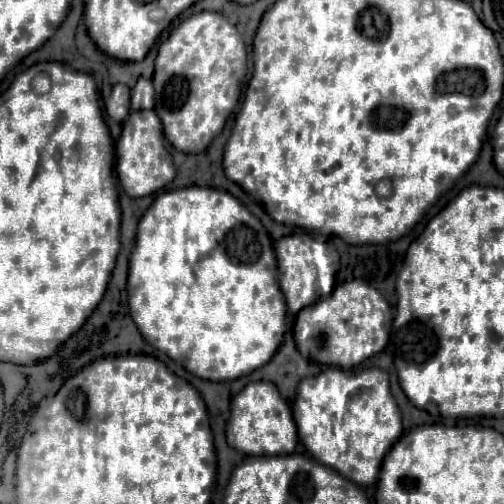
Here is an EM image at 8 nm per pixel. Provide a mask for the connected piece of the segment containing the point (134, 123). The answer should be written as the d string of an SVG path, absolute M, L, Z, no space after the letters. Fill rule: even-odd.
M132 111L124 121L122 135L116 143L116 173L122 189L130 197L144 197L164 189L176 175L172 155L164 147L160 119L154 111Z

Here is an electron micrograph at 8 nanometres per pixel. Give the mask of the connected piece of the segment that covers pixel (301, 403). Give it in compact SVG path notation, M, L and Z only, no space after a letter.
M332 367L316 377L304 377L298 383L292 413L308 453L356 485L376 483L384 455L402 436L402 417L382 369L354 375Z

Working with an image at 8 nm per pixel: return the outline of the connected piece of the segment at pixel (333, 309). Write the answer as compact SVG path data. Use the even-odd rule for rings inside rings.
M360 279L335 286L328 297L304 307L294 325L294 339L302 357L338 367L354 367L380 353L390 338L393 310L380 291Z

